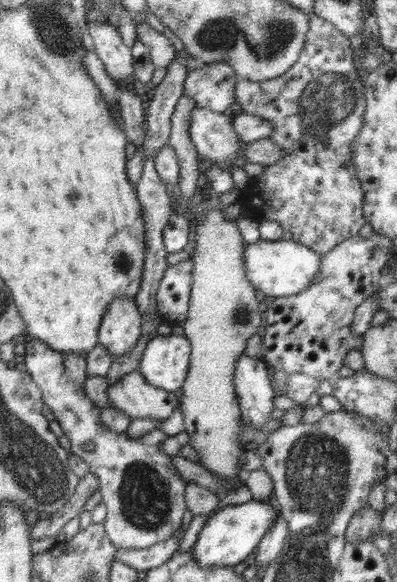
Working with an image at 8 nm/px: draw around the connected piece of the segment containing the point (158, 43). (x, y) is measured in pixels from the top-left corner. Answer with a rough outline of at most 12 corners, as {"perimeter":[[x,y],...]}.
{"perimeter":[[149,22],[136,36],[151,50],[155,67],[168,69],[177,57],[173,43]]}

